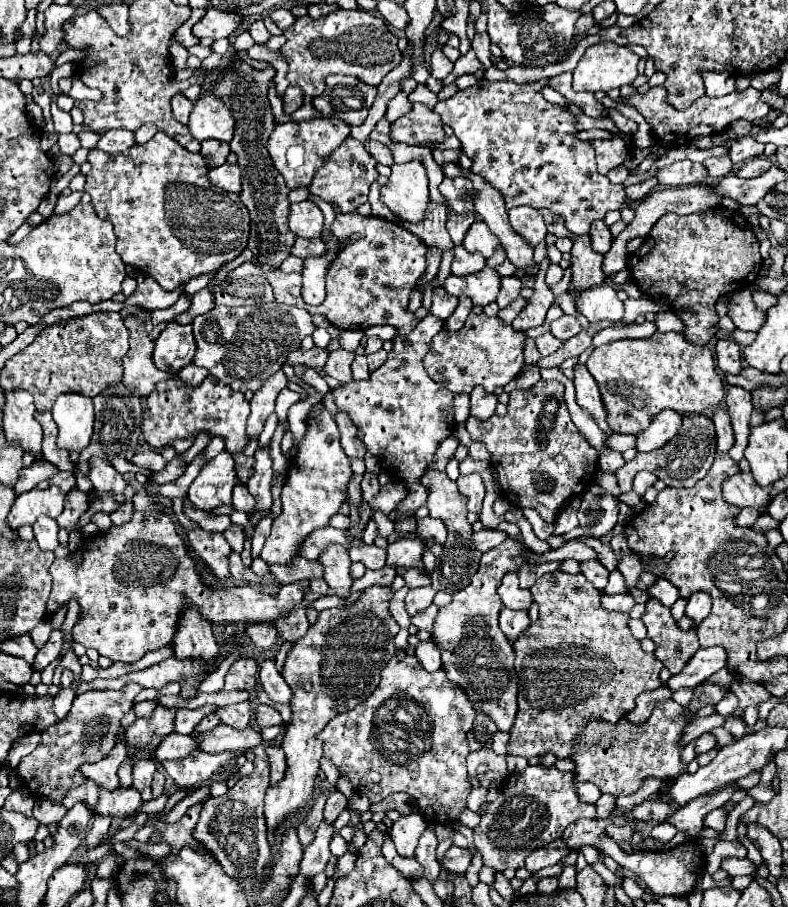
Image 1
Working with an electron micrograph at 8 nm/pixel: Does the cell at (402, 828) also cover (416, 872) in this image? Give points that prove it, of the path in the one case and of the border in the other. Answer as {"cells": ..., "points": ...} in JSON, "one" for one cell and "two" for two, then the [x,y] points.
{"cells":"two","points":[[388,838],[392,840],[392,842],[395,844],[396,852],[402,858],[415,856]]}

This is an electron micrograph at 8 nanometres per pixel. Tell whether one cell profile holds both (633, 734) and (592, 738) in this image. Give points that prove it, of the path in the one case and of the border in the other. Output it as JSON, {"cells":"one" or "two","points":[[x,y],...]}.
{"cells":"one","points":[[612,733]]}

